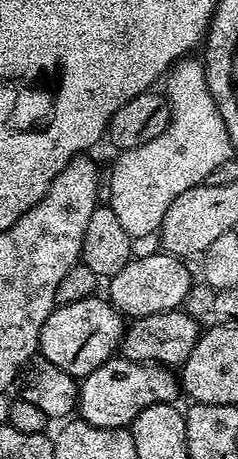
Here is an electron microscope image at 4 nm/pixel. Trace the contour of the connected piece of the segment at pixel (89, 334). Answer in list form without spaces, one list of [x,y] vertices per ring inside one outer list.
[[[93,296],[74,304],[57,306],[46,324],[42,324],[38,354],[70,377],[83,380],[90,372],[110,361],[121,349],[125,329],[126,322],[120,311],[115,310],[112,303],[103,297]]]

